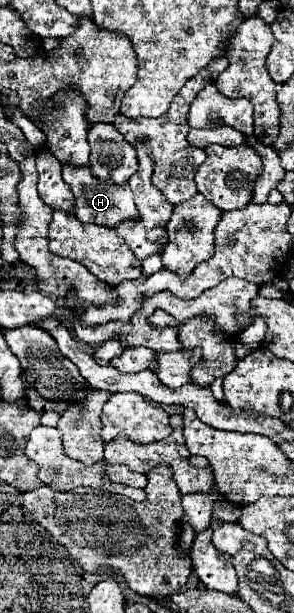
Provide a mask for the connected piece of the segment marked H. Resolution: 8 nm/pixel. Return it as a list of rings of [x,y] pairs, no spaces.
[[[62,166],[62,178],[72,188],[74,206],[76,206],[76,218],[80,222],[90,222],[90,224],[114,228],[114,226],[118,226],[122,222],[138,218],[138,208],[134,204],[134,196],[132,196],[132,190],[130,190],[128,184],[118,186],[114,182],[94,178],[94,174],[90,172],[88,166],[82,166],[82,168]]]

